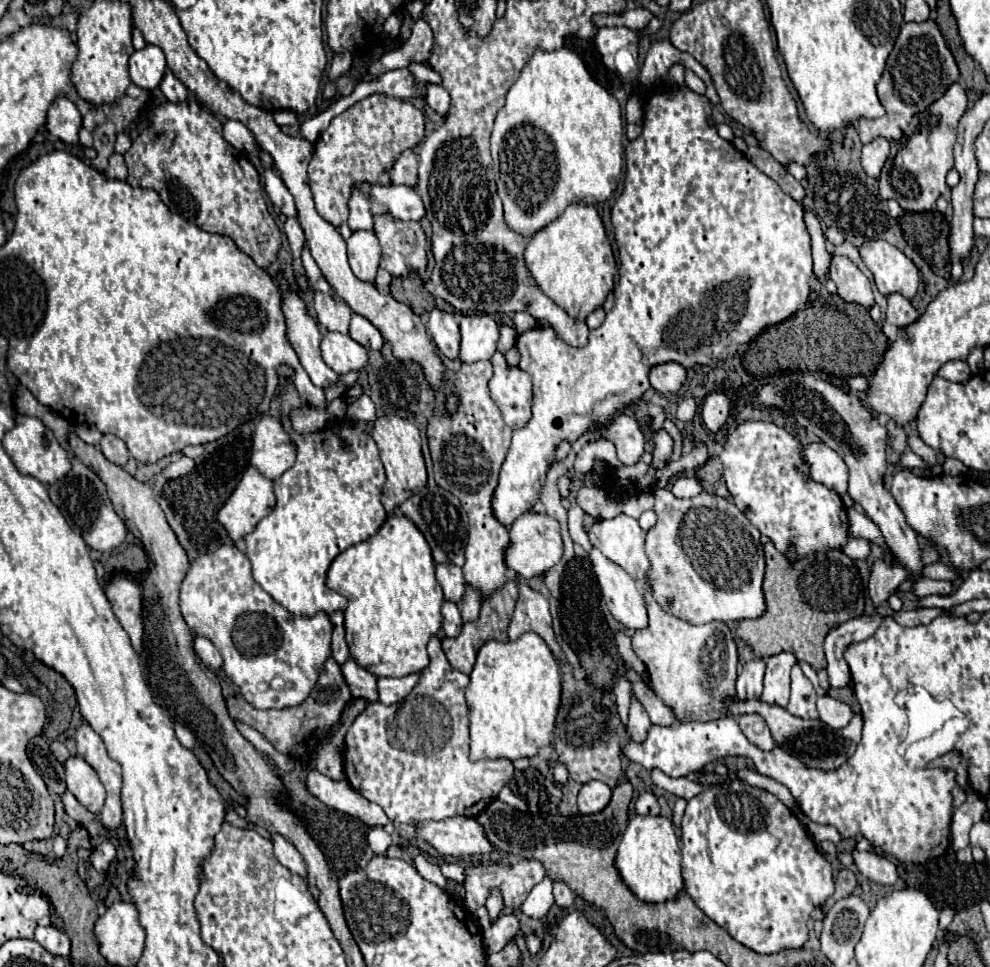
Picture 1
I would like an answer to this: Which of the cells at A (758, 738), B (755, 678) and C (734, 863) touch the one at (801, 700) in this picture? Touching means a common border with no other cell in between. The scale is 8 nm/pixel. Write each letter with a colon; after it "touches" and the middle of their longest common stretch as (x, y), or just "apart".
A: apart
B: apart
C: apart

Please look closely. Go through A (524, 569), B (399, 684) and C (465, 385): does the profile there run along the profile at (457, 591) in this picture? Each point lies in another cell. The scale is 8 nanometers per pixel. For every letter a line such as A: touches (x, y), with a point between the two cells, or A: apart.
A: apart
B: apart
C: touches (463, 577)

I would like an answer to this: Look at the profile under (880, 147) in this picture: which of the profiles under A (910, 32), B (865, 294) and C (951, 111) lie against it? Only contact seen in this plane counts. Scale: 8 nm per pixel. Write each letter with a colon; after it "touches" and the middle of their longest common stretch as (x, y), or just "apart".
A: touches (878, 137)
B: apart
C: touches (884, 161)

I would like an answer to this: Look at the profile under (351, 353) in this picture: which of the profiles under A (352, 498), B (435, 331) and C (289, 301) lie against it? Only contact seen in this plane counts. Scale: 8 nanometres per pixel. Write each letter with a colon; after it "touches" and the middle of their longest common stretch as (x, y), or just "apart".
A: apart
B: apart
C: touches (325, 361)

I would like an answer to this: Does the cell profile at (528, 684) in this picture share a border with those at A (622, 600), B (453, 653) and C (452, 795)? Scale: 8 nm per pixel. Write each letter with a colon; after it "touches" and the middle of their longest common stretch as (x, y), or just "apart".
A: apart
B: touches (481, 646)
C: touches (469, 734)

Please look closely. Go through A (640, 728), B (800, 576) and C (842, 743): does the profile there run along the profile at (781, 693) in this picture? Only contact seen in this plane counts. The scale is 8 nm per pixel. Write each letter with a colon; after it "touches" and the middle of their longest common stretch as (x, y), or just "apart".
A: apart
B: touches (784, 651)
C: touches (771, 703)

